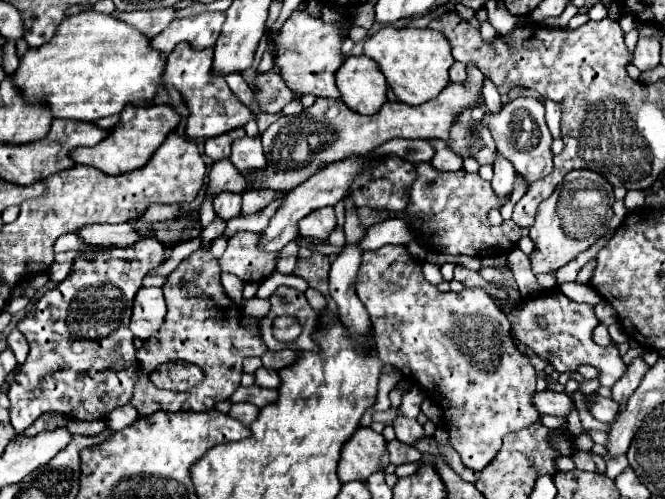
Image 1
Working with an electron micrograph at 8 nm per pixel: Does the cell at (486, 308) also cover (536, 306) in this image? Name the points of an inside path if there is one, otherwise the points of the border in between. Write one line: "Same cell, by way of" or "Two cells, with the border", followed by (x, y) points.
Two cells, with the border (508, 315), (512, 334), (517, 343), (524, 349)

